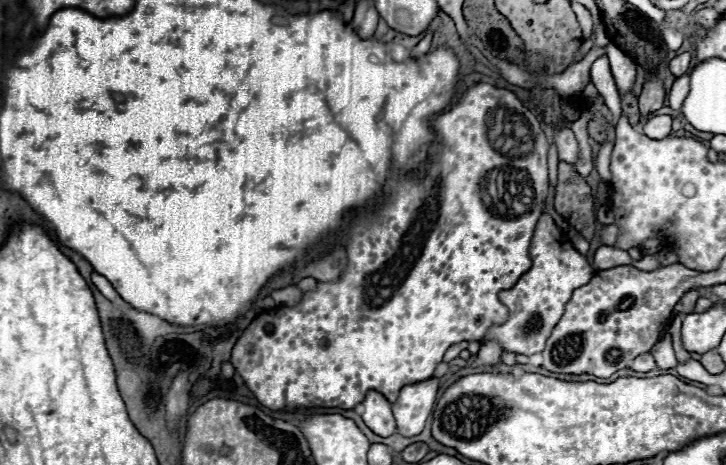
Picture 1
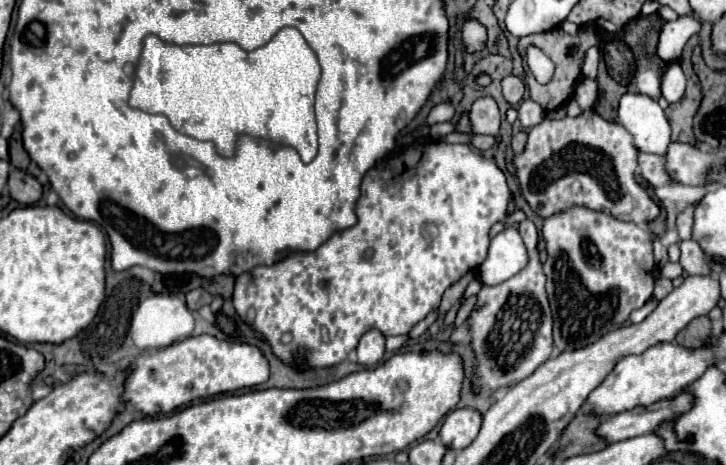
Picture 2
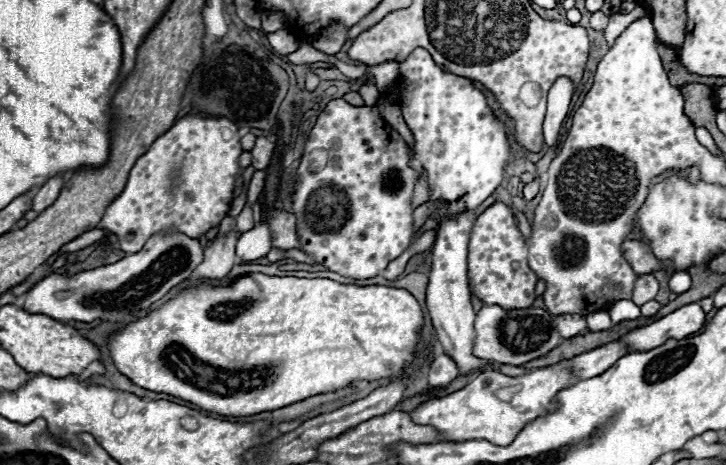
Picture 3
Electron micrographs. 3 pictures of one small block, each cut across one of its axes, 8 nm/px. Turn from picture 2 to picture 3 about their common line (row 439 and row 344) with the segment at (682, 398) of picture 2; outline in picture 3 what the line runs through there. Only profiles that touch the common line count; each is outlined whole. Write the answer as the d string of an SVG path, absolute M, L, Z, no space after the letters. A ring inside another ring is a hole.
M614 340L614 342L608 342L604 346L594 348L594 350L588 350L580 356L574 356L570 360L570 366L572 366L578 380L592 378L596 374L602 374L610 366L614 366L628 352L630 352L630 348L622 340Z

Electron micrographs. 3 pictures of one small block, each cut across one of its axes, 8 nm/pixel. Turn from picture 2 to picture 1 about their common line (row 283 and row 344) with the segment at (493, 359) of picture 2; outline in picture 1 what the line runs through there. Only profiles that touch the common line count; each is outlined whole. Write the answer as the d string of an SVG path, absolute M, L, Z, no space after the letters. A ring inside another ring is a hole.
M542 214L538 220L530 246L530 258L532 268L524 272L510 290L500 292L500 300L510 308L510 318L500 326L492 326L482 340L498 340L508 352L528 356L544 350L552 326L556 326L556 322L564 314L564 306L570 300L572 292L588 284L596 274L586 258L572 246L568 236L556 228L554 220L548 214Z

